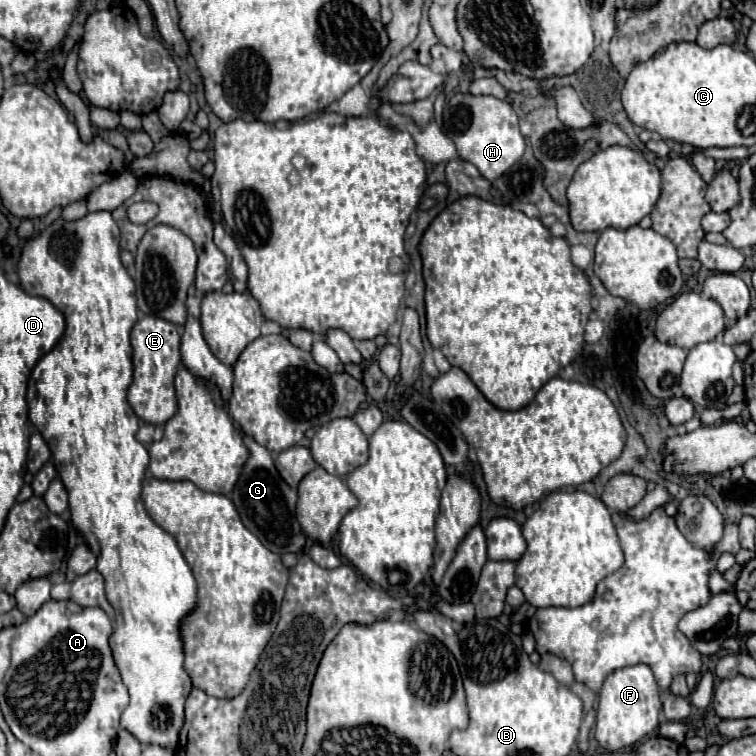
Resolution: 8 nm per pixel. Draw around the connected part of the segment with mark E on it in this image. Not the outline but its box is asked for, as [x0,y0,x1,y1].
[127,315,181,425]

